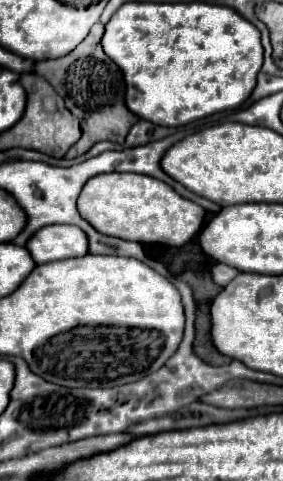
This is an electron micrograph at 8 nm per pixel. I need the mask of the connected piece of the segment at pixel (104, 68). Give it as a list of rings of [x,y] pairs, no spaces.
[[[97,22],[91,28],[89,36],[67,56],[35,62],[35,72],[39,76],[43,76],[59,92],[59,96],[65,100],[69,112],[81,120],[83,138],[67,152],[67,158],[77,158],[77,156],[85,154],[93,144],[97,144],[101,140],[111,140],[111,142],[123,144],[129,128],[139,120],[125,106],[125,84],[121,78],[121,72],[119,72],[117,64],[103,52],[101,36],[103,36],[103,26],[101,26],[101,22]]]

